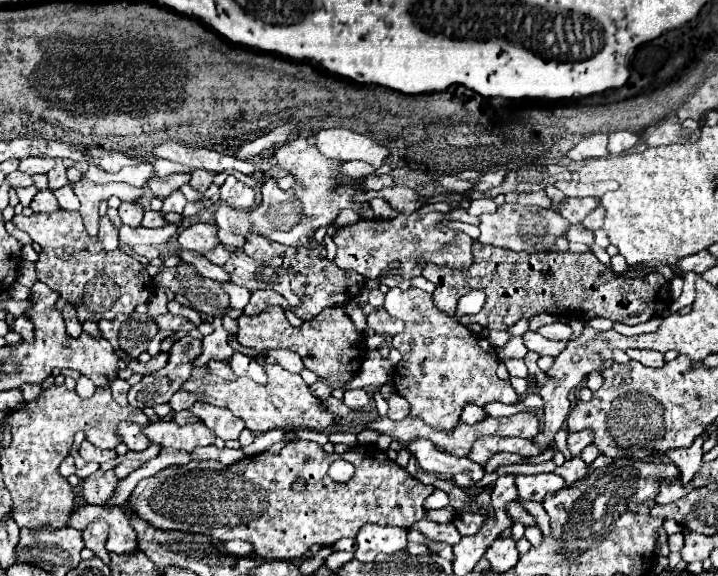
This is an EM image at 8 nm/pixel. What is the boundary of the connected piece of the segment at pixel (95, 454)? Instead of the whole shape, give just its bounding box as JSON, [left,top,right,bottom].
[79,440,117,464]

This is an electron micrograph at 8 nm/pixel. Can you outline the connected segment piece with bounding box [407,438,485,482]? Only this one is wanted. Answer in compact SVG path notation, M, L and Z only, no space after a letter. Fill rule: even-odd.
M411 440L407 444L407 450L417 458L417 464L431 474L439 474L445 480L451 480L455 474L469 474L473 482L479 482L483 478L483 468L469 460L467 456L453 456L447 454L445 450L439 450L435 444L427 442L427 440Z

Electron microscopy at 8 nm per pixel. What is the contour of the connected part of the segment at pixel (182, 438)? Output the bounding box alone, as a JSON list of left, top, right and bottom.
[143,420,215,452]

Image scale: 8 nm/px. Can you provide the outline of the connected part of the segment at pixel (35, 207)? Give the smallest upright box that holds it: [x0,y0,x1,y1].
[31,179,59,212]

